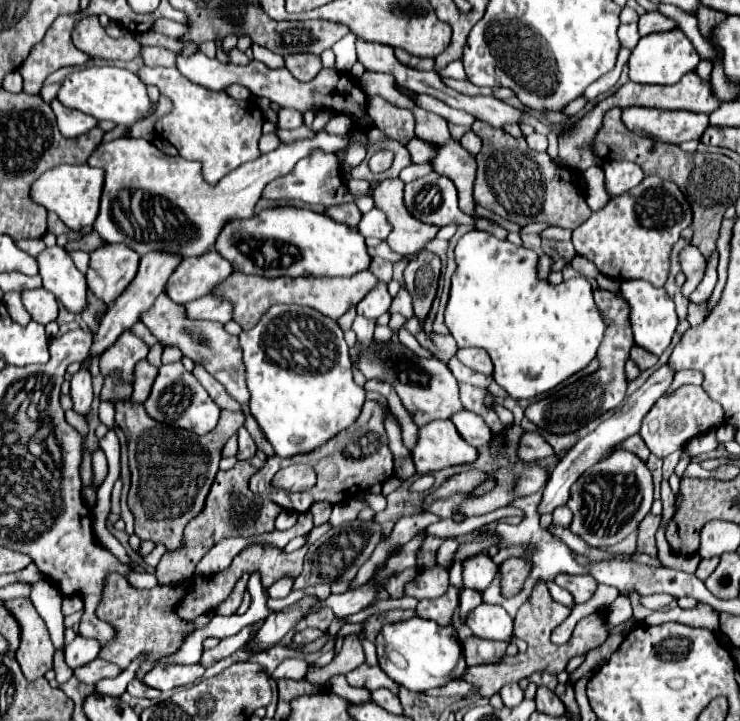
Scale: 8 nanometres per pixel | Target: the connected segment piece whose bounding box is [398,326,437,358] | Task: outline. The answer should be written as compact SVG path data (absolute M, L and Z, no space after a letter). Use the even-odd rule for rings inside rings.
M403 326L398 330L398 339L403 343L414 355L422 358L437 358L435 354L422 348L415 337Z

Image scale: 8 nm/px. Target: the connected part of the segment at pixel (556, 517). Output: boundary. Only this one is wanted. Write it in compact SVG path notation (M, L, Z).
M563 505L563 507L557 507L555 511L553 511L553 525L561 525L561 527L567 527L569 529L569 525L571 525L571 521L573 521L573 515L569 513L569 509Z

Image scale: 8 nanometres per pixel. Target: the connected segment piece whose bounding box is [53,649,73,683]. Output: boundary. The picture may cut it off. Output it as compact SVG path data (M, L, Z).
M55 649L55 659L53 659L53 669L55 669L55 677L59 683L65 683L71 677L71 669L67 667L67 663L63 661L63 653L61 649Z

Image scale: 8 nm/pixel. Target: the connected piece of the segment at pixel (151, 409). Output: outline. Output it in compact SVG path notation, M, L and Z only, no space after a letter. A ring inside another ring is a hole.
M183 363L161 365L159 375L153 383L153 389L151 389L149 397L145 399L143 407L149 413L149 417L153 417L155 421L161 421L167 425L177 425L177 427L193 431L197 435L209 433L217 425L217 419L221 413L221 407L209 397L209 393L197 381L197 377L183 367Z

